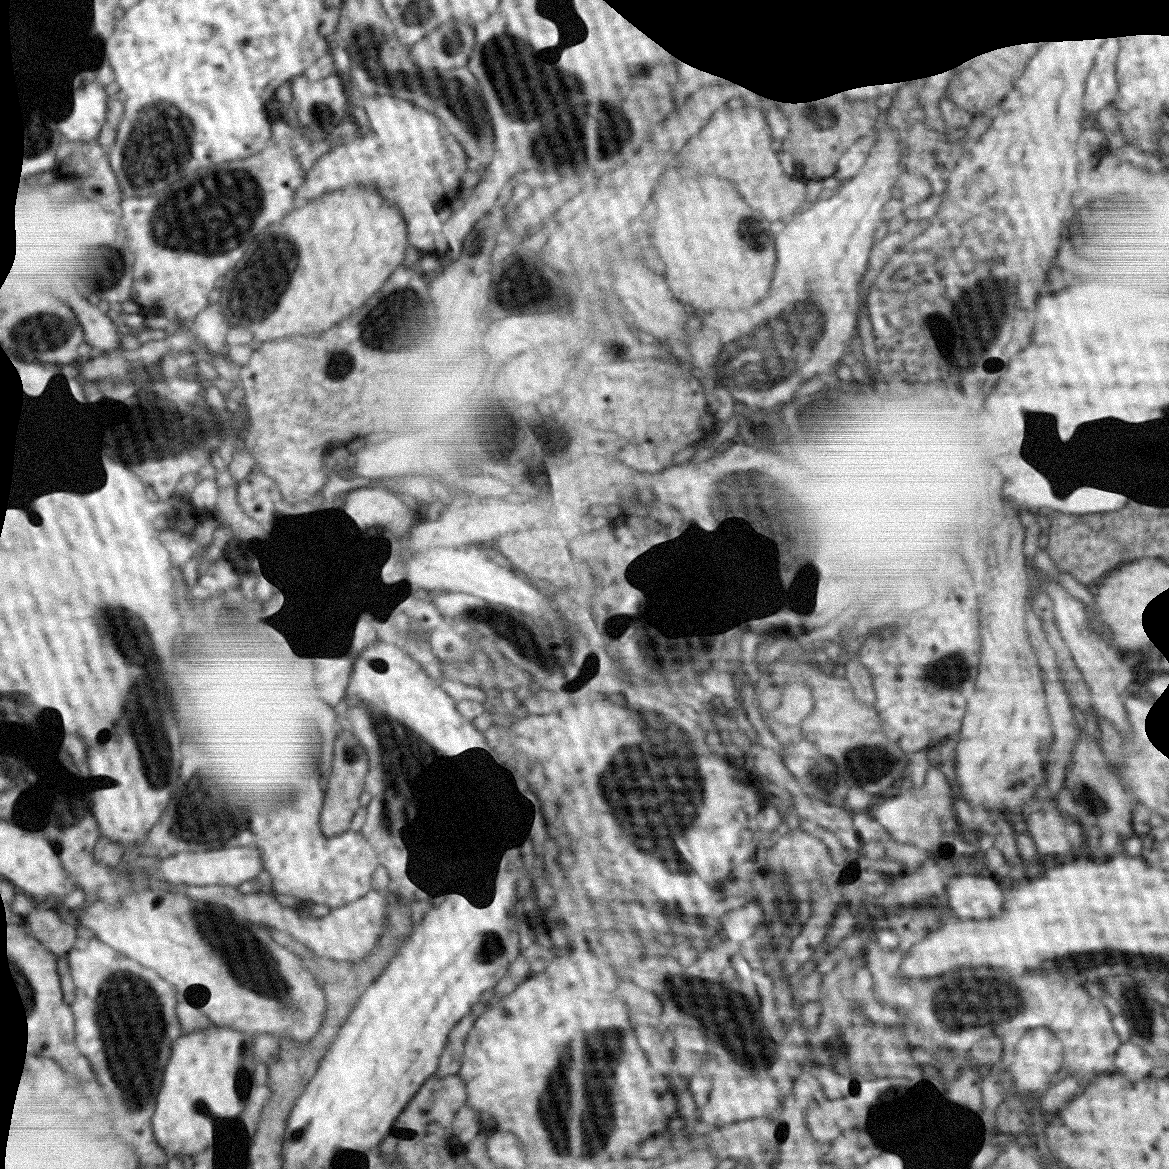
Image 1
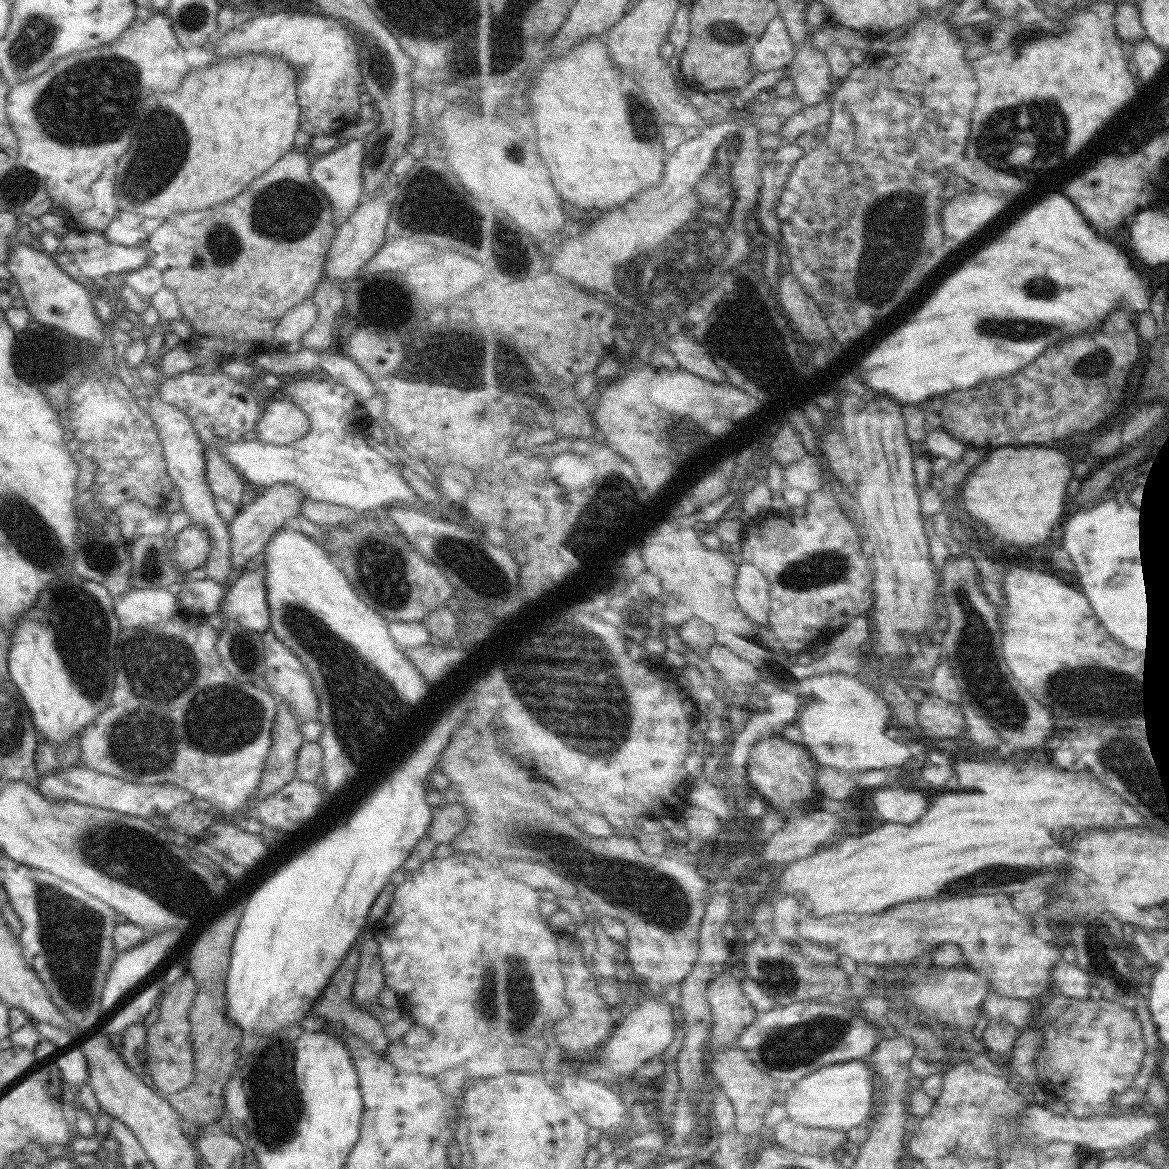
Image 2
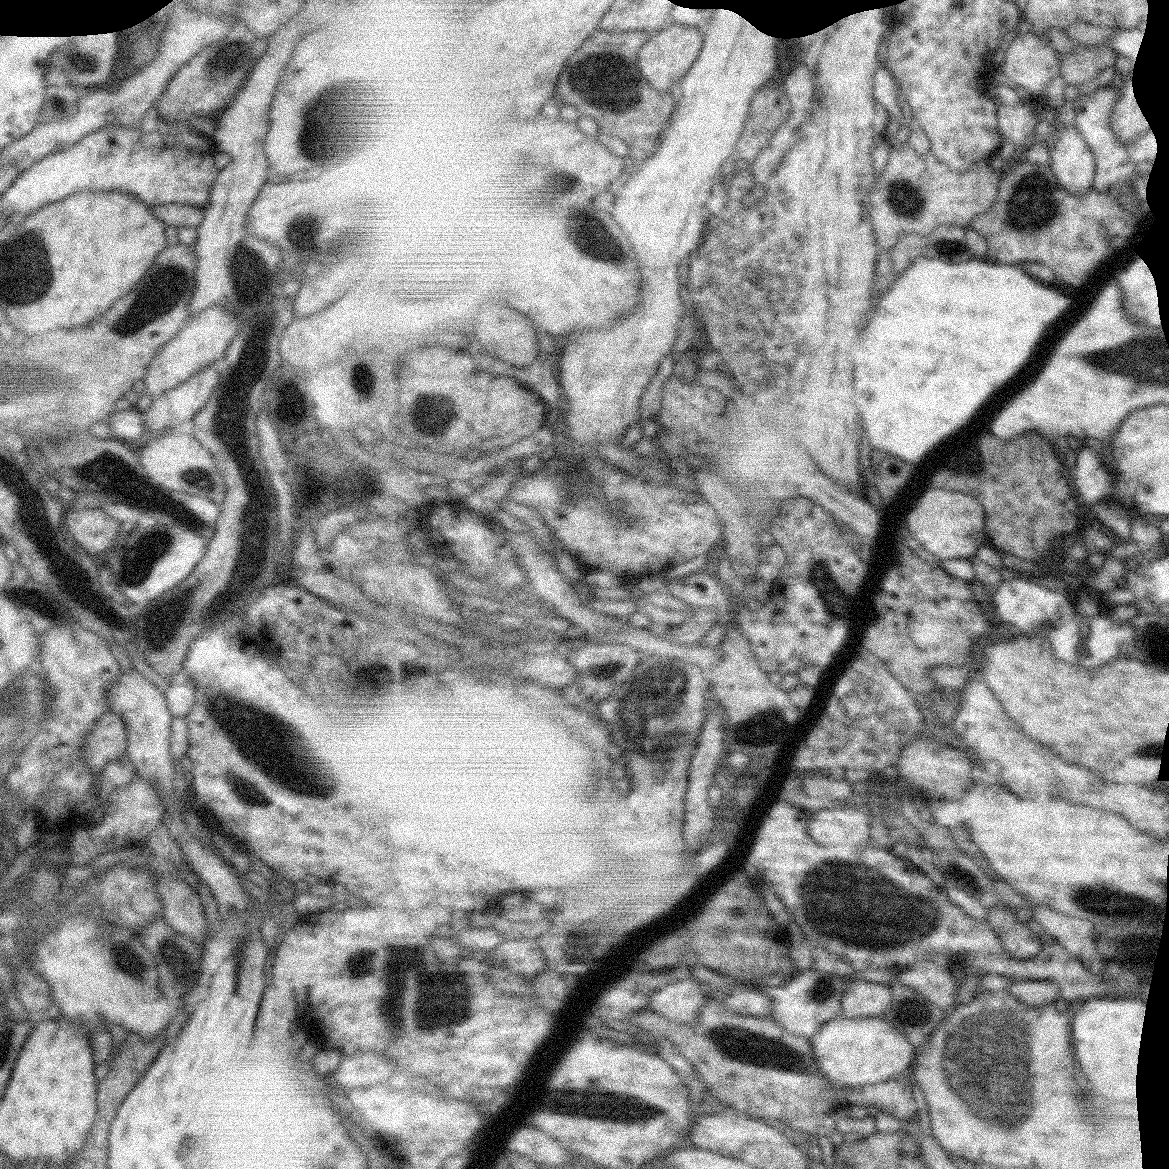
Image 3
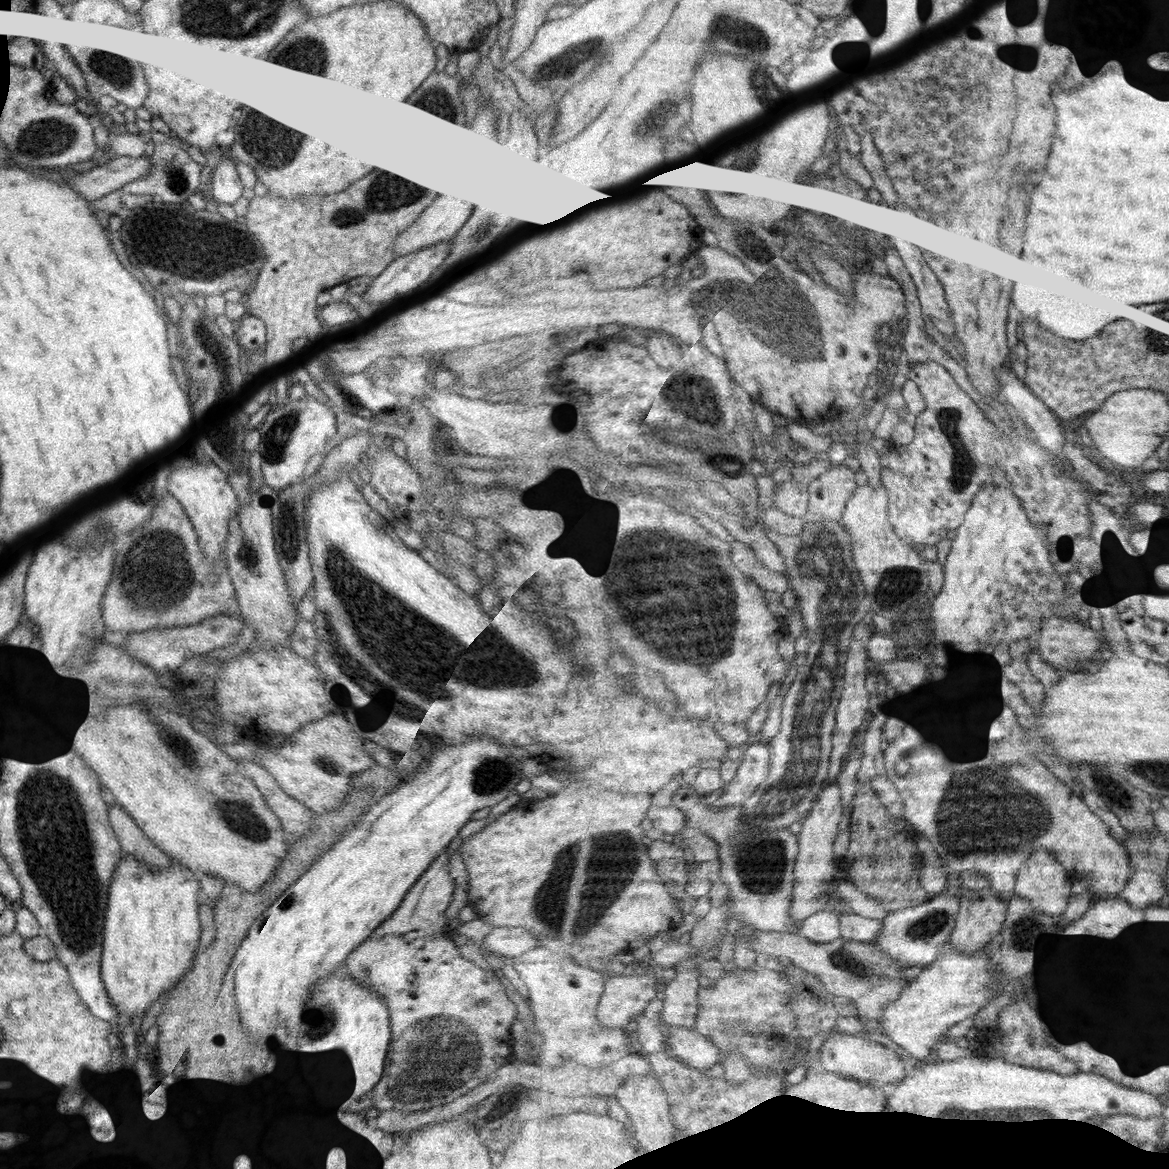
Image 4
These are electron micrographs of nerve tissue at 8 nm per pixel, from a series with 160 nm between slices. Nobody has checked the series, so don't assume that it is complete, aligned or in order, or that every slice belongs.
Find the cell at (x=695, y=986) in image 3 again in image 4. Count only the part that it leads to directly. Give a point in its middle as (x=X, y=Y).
(x=825, y=926)

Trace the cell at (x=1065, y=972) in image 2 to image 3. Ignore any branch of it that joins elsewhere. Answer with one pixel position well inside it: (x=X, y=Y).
(x=1034, y=994)

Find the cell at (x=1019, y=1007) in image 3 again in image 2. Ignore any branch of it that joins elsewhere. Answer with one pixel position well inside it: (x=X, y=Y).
(x=1092, y=1051)

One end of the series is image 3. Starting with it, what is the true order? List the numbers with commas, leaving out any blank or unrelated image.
3, 4, 1, 2

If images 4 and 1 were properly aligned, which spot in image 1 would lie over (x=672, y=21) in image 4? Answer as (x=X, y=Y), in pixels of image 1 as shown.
(x=658, y=190)

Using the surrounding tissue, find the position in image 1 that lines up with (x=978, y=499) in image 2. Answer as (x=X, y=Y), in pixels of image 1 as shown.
(x=1081, y=613)

